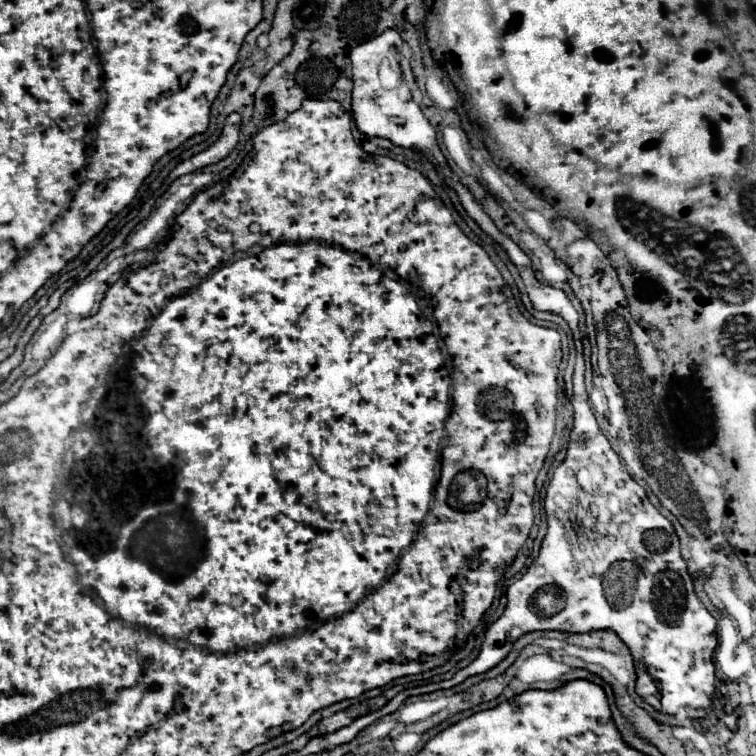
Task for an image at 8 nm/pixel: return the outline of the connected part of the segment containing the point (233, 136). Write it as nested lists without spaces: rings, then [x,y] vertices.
[[[236,112],[230,114],[230,116],[226,118],[226,124],[224,124],[224,128],[222,128],[220,138],[218,138],[210,148],[206,148],[204,152],[196,154],[196,156],[192,156],[192,158],[188,158],[188,160],[184,160],[184,162],[180,162],[180,164],[172,170],[170,178],[176,180],[176,178],[182,176],[182,174],[190,174],[190,172],[194,172],[194,170],[200,170],[200,168],[204,168],[204,166],[216,164],[216,162],[220,162],[222,158],[226,158],[226,156],[234,150],[234,146],[238,144],[240,122],[242,122],[242,120],[240,120],[240,114],[236,114]]]

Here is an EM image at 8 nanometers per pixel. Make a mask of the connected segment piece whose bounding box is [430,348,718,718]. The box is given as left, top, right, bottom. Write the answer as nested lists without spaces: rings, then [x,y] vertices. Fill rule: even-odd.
[[[582,348],[576,350],[576,366],[572,380],[574,394],[570,402],[574,406],[574,428],[570,434],[566,458],[554,470],[554,476],[546,490],[548,532],[542,540],[540,554],[526,570],[526,574],[508,586],[506,610],[486,630],[486,638],[482,642],[478,658],[464,670],[456,672],[450,680],[430,684],[430,692],[458,686],[470,676],[488,672],[508,656],[508,652],[512,650],[512,642],[516,642],[522,634],[534,630],[564,630],[578,634],[592,630],[612,630],[628,646],[634,658],[636,694],[640,698],[644,698],[654,708],[662,708],[666,714],[676,714],[682,708],[688,712],[688,718],[706,718],[716,690],[712,662],[712,654],[718,644],[716,620],[702,606],[694,592],[692,578],[686,570],[686,562],[680,556],[680,542],[670,520],[654,508],[645,490],[624,470],[618,454],[610,448],[608,438],[598,428],[598,422],[588,406],[588,394],[584,388]],[[576,524],[592,524],[592,536],[584,538],[584,534],[576,530]]]

